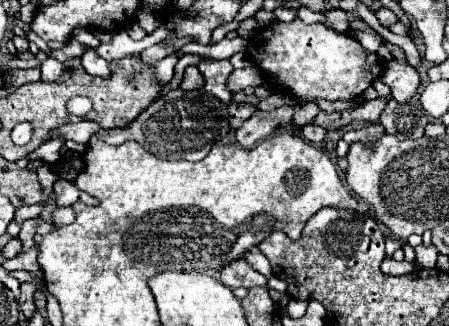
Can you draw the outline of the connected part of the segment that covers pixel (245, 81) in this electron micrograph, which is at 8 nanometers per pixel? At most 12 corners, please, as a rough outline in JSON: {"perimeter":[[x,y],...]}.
{"perimeter":[[256,65],[234,69],[226,81],[230,91],[264,83]]}

